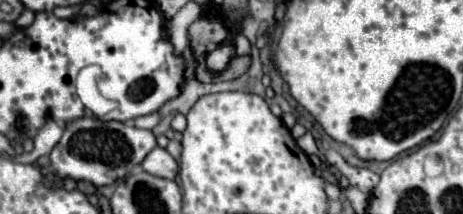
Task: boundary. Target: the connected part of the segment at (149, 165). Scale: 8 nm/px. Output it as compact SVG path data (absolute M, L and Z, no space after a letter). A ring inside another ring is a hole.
M158 146L144 158L142 168L152 176L160 176L160 178L168 178L168 180L174 180L178 174L176 160L164 148L158 148Z

